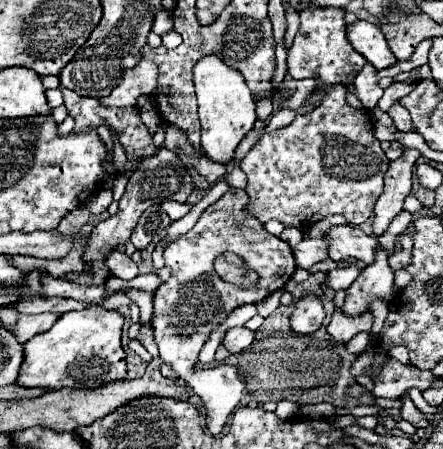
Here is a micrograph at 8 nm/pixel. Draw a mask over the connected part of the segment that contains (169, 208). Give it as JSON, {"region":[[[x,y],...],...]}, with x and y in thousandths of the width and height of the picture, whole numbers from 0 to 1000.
{"region":[[[368,450],[363,463],[368,463],[368,472],[372,472],[386,490],[404,490],[404,486],[413,486],[413,481],[431,468],[427,454],[404,454],[404,450]]]}

